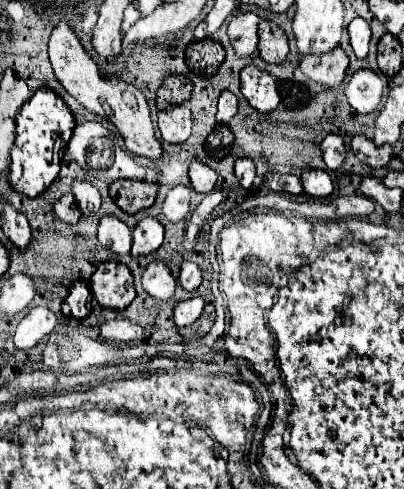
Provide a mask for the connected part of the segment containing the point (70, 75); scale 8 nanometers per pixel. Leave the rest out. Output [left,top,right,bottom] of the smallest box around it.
[49,22,161,160]

